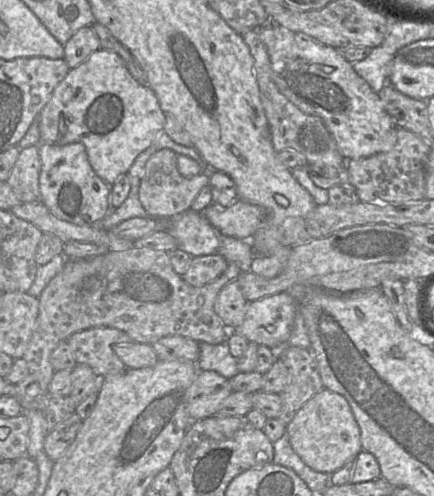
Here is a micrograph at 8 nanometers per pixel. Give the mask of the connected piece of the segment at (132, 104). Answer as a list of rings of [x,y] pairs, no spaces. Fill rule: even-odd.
[[[100,48],[79,66],[70,69],[53,91],[39,115],[40,142],[58,145],[82,143],[94,172],[104,182],[112,185],[120,176],[127,174],[137,156],[164,132],[165,120],[166,114],[161,109],[155,92],[134,78],[115,51]]]

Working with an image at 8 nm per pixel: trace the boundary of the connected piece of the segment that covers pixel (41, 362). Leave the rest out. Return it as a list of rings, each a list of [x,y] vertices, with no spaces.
[[[133,247],[132,249],[129,249],[127,251],[108,252],[104,257],[97,259],[68,260],[61,272],[49,282],[49,284],[43,290],[42,294],[39,296],[39,315],[35,325],[35,331],[33,332],[32,339],[30,341],[28,349],[23,356],[23,359],[27,361],[30,368],[30,373],[35,371],[37,373],[41,373],[41,375],[44,376],[44,381],[46,382],[46,384],[48,384],[51,382],[52,377],[55,373],[50,363],[50,355],[57,347],[57,345],[61,341],[67,340],[74,333],[95,327],[111,327],[119,329],[127,333],[134,342],[149,345],[152,345],[160,338],[175,335],[189,338],[191,340],[197,341],[198,343],[206,342],[209,344],[220,344],[227,342],[230,330],[223,324],[221,318],[215,312],[215,300],[221,289],[230,281],[237,279],[241,273],[242,272],[240,268],[236,264],[229,263],[227,269],[218,278],[204,286],[194,287],[186,283],[183,277],[174,271],[170,261],[169,252],[157,251],[149,248]]]

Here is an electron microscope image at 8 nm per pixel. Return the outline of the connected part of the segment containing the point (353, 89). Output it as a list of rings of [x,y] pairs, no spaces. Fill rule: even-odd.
[[[268,24],[259,28],[271,63],[273,81],[280,92],[302,112],[321,119],[333,137],[340,154],[347,160],[370,157],[393,149],[397,141],[397,126],[385,111],[376,92],[354,70],[341,51],[325,45],[305,34],[293,32],[283,26]]]

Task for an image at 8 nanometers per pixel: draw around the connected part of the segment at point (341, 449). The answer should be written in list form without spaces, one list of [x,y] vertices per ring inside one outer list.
[[[323,389],[308,400],[286,425],[286,434],[293,450],[315,471],[329,475],[363,451],[360,429],[348,401],[340,394]]]

